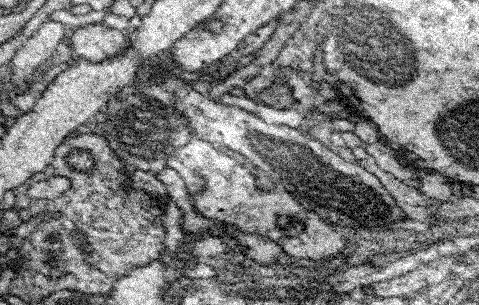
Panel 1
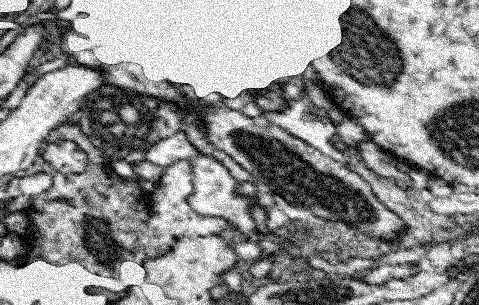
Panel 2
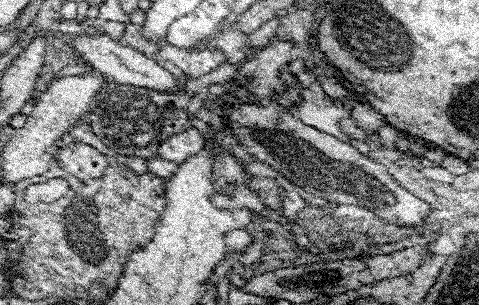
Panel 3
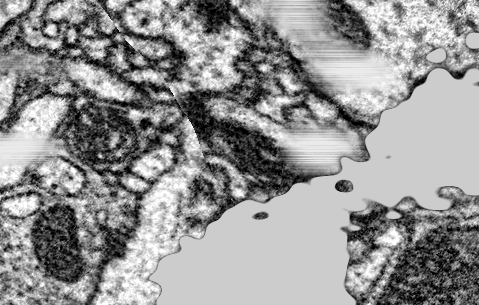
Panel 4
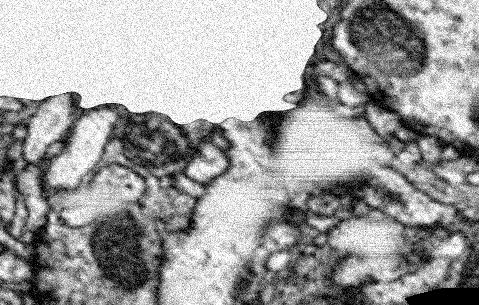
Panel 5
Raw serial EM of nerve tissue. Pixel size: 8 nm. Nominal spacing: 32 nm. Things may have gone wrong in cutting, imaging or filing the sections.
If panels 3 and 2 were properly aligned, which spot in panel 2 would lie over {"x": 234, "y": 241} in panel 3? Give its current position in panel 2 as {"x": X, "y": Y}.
{"x": 249, "y": 251}

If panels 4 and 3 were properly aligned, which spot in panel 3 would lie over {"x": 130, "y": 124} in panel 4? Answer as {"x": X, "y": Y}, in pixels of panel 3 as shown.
{"x": 154, "y": 106}

